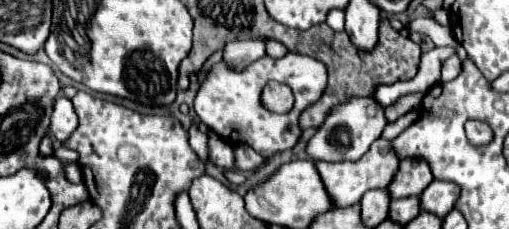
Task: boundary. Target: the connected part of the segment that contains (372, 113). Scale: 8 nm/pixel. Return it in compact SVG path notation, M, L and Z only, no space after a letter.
M353 97L349 99L349 103L333 109L333 113L309 141L307 153L315 161L357 161L369 151L371 143L381 137L385 125L385 109L375 99Z

